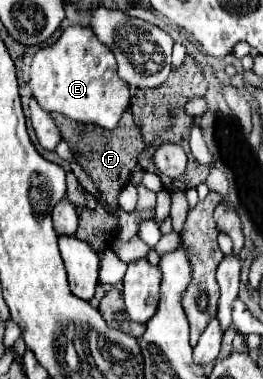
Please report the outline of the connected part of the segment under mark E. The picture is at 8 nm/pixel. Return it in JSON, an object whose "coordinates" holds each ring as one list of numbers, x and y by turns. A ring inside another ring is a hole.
{"coordinates":[[67,27,61,37,45,49,39,49,29,69,33,97,47,113,63,113,79,123,93,123,103,129,115,129,125,113,131,93,117,75,113,53,103,45,89,27]]}

